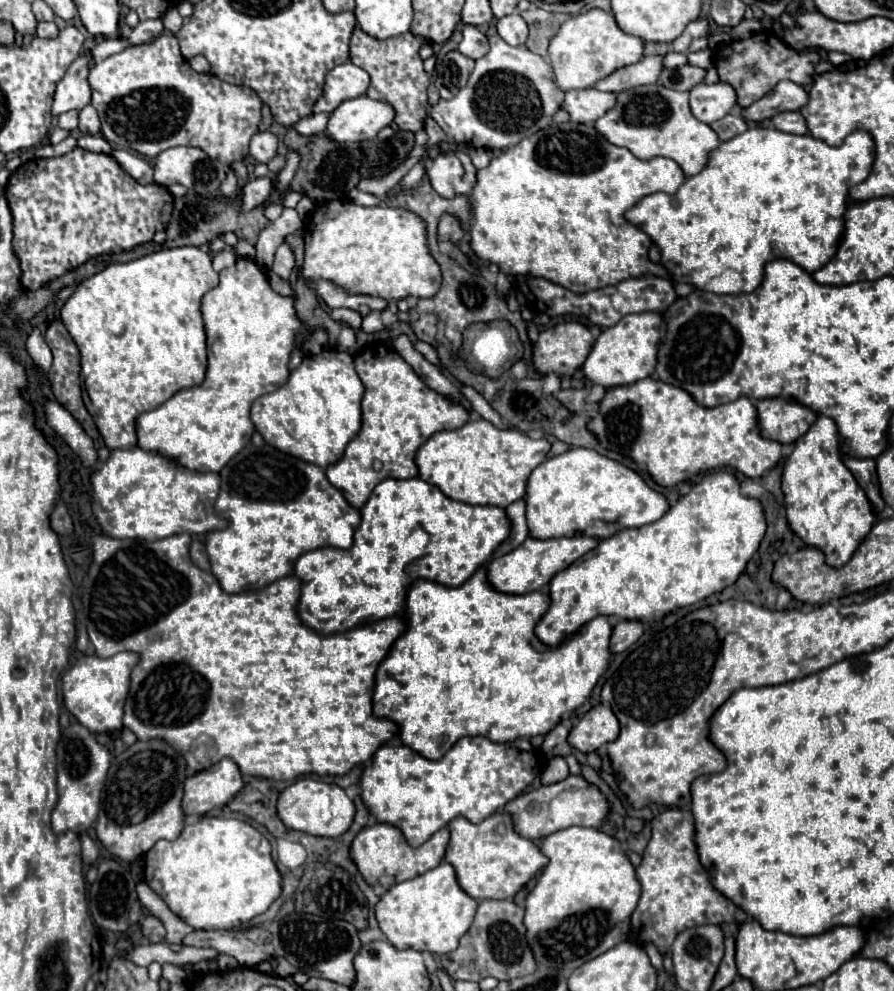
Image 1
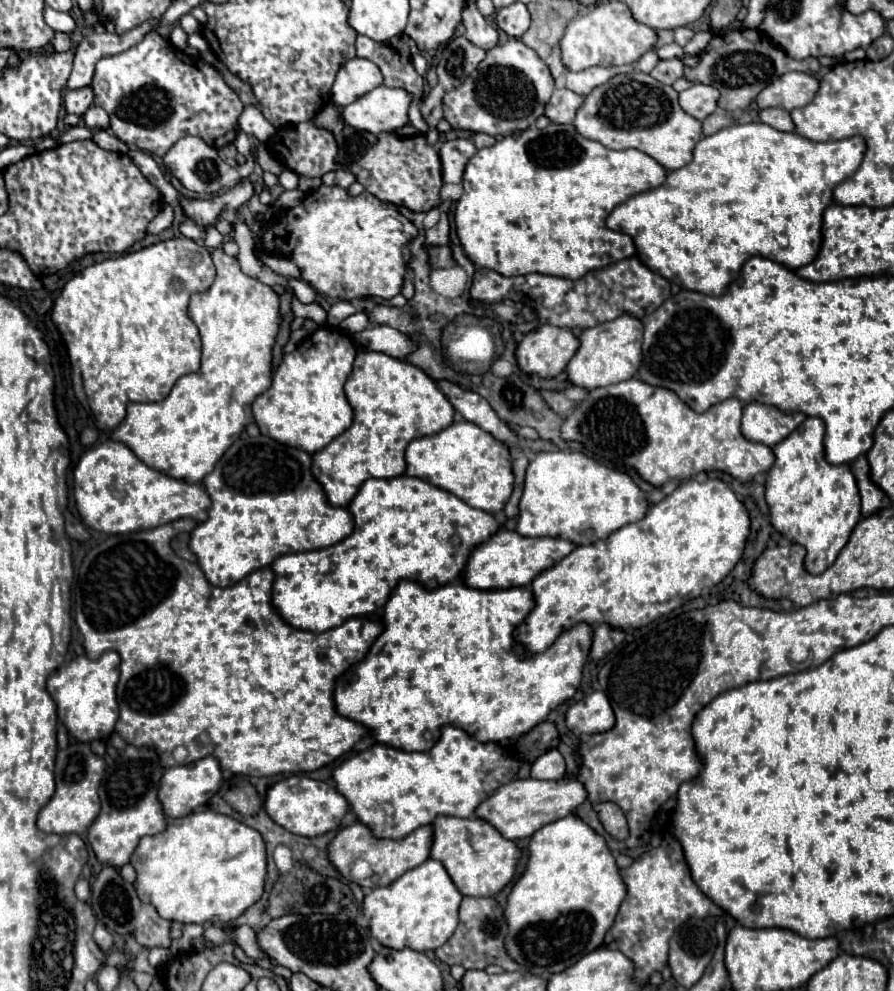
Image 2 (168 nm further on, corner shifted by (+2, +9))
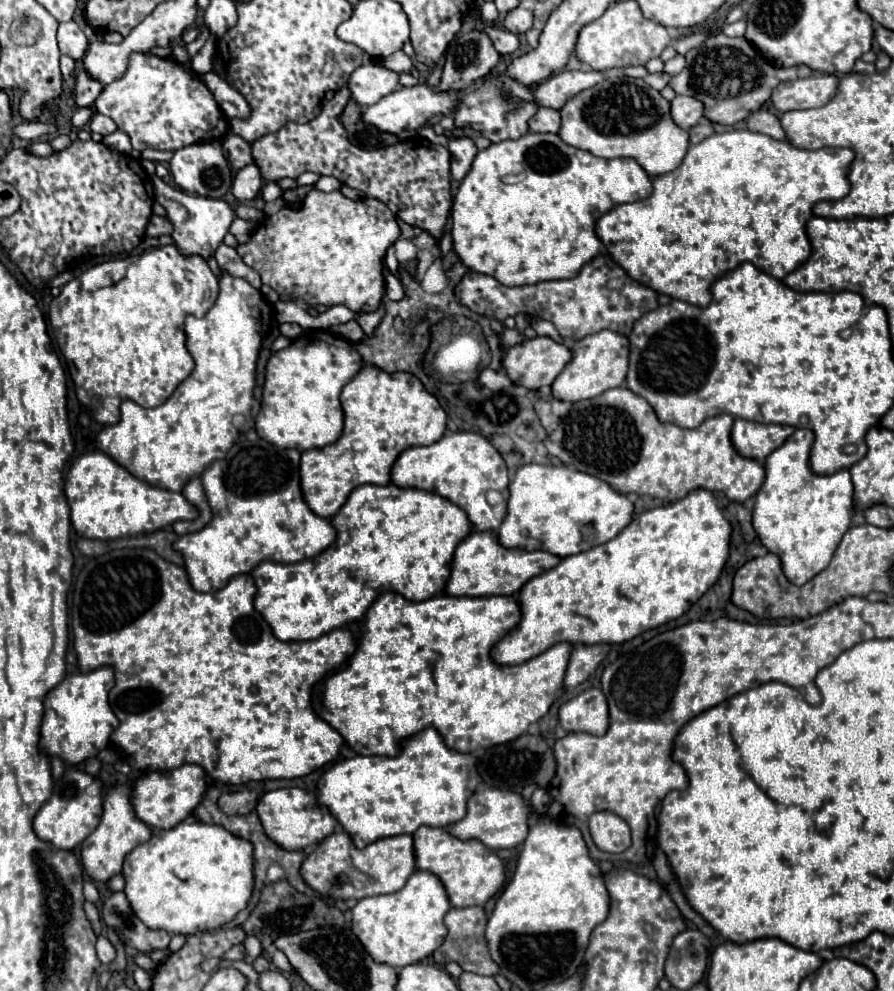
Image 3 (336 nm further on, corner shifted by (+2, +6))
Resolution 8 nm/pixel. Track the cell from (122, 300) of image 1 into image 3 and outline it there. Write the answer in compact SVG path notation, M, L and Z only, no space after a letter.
M172 244L170 246L151 248L135 256L113 258L102 262L102 264L96 264L96 266L88 268L84 274L80 274L78 278L74 278L72 282L68 282L62 288L62 292L50 302L50 326L52 326L52 334L54 334L54 340L56 340L62 356L66 358L67 369L69 365L76 368L73 381L76 391L80 390L78 396L82 396L85 400L86 398L90 398L88 400L88 408L92 410L94 418L100 424L116 424L118 422L122 398L130 398L130 400L134 400L136 404L140 404L144 408L156 408L158 404L164 404L172 396L172 392L176 390L176 386L194 370L194 360L188 354L186 344L184 344L186 342L186 336L184 336L184 330L182 330L184 328L184 318L190 316L190 314L202 318L212 308L212 304L216 302L216 296L218 296L218 278L212 274L212 270L208 268L208 264L200 256L190 256L190 258L180 256L180 252Z

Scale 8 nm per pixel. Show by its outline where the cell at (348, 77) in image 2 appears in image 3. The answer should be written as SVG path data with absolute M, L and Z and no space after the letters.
M368 62L352 72L348 88L352 92L352 100L356 100L360 106L372 106L400 86L398 78L400 76L396 72Z

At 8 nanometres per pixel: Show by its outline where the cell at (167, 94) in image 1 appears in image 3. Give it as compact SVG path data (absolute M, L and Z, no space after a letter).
M140 52L130 56L124 78L104 86L94 106L128 132L136 150L180 150L198 142L218 142L228 134L224 112L196 74L188 74L174 60Z

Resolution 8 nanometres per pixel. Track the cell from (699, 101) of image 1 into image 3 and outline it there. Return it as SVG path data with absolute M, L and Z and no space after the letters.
M676 96L670 102L670 114L676 126L682 130L690 130L704 118L704 104L692 100L692 96Z

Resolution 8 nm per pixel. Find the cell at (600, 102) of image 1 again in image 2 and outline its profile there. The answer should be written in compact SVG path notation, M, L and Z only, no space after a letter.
M556 89L552 93L552 99L546 105L546 117L550 117L554 123L572 123L576 117L576 111L582 107L584 97L570 91L570 89Z

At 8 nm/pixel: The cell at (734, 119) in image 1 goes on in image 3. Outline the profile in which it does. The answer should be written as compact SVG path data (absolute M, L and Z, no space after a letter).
M700 120L700 122L698 122L694 128L690 128L690 130L688 130L688 136L690 136L690 144L698 144L700 140L704 140L704 138L712 136L712 132L714 132L712 124L710 124L708 120Z

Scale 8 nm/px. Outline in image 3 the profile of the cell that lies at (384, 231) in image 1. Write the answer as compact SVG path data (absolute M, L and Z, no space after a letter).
M312 188L300 208L288 208L284 206L276 214L264 218L264 222L258 226L254 236L246 244L238 244L240 258L252 266L260 276L262 282L274 288L280 298L304 302L308 306L336 306L342 304L350 308L352 312L374 312L382 296L386 292L386 282L382 276L384 268L384 254L390 244L396 242L400 236L400 228L396 220L386 220L382 214L382 202L374 198L360 198L350 200L342 196L340 190L336 192L322 192L318 188Z

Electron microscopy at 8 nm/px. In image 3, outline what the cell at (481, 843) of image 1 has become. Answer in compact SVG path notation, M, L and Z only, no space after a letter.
M422 826L412 834L416 870L432 872L446 888L448 900L454 908L482 906L504 886L504 866L494 850L478 840L458 840L444 828Z

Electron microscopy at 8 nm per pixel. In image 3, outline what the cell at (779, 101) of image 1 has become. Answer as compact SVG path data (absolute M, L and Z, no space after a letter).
M820 74L808 76L804 80L784 82L772 92L772 104L780 112L788 110L806 110L824 106L838 90L838 76Z

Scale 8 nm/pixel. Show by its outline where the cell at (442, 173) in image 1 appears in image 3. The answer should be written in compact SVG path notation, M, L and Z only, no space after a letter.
M454 138L450 140L448 150L452 156L452 178L462 180L468 174L478 148L470 138Z

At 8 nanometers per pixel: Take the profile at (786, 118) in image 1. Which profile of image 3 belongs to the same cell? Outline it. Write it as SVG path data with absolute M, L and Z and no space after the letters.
M766 110L752 112L746 122L748 122L748 130L752 130L752 132L772 136L774 140L786 140L786 134L784 134L784 130L780 126L780 120L774 114L766 112Z

